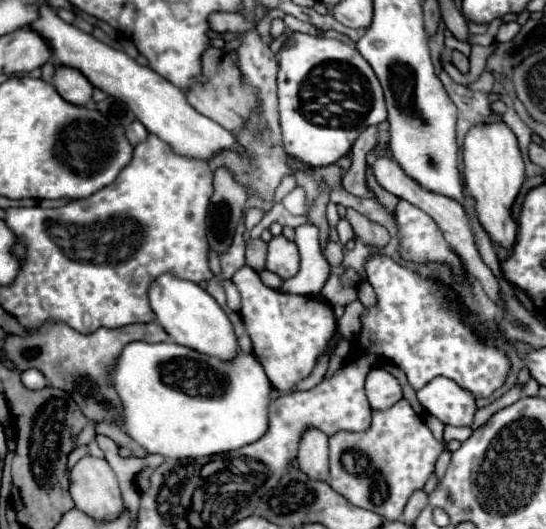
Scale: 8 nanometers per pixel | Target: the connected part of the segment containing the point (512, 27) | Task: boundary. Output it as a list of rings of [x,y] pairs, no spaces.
[[[519,22],[503,24],[503,26],[499,28],[499,32],[497,32],[497,42],[509,42],[509,40],[513,40],[513,38],[519,34],[519,30],[521,30]]]

